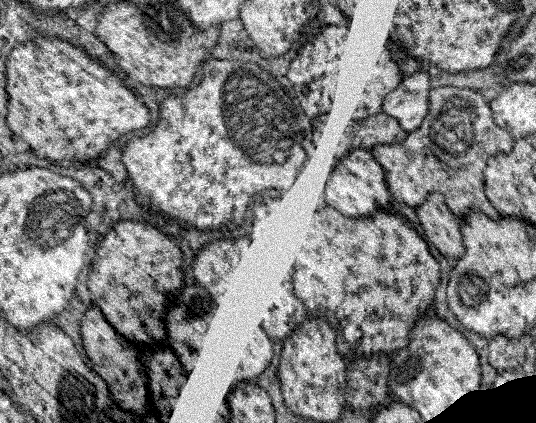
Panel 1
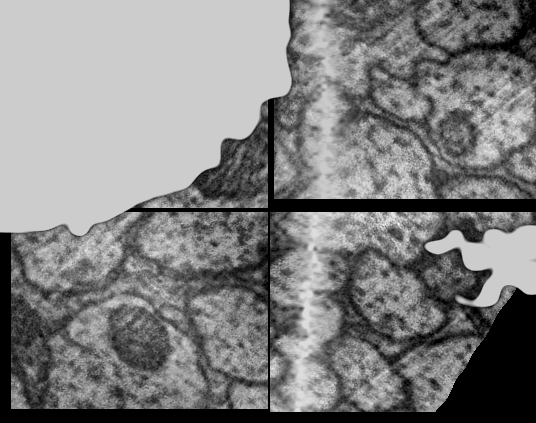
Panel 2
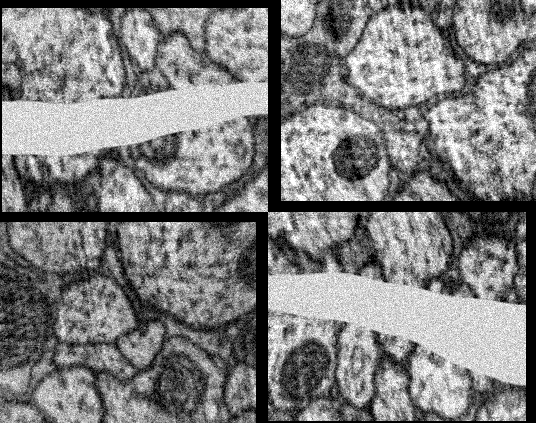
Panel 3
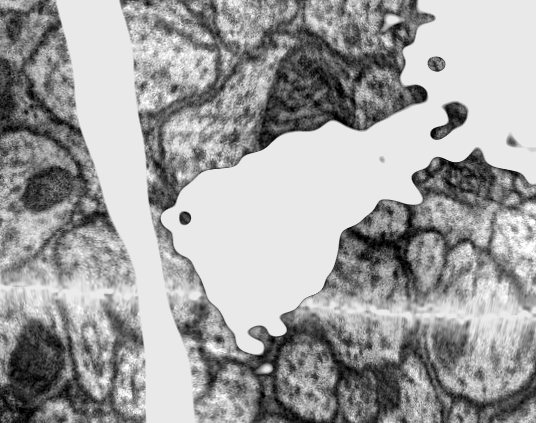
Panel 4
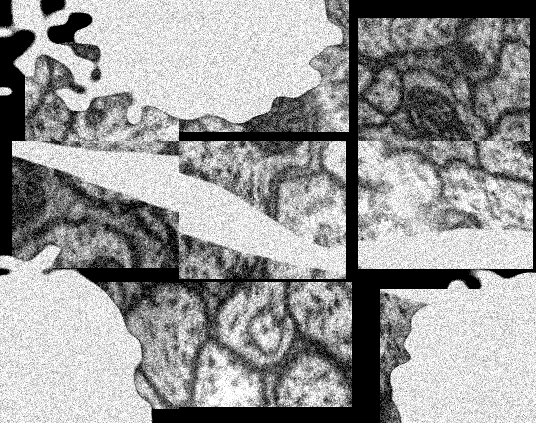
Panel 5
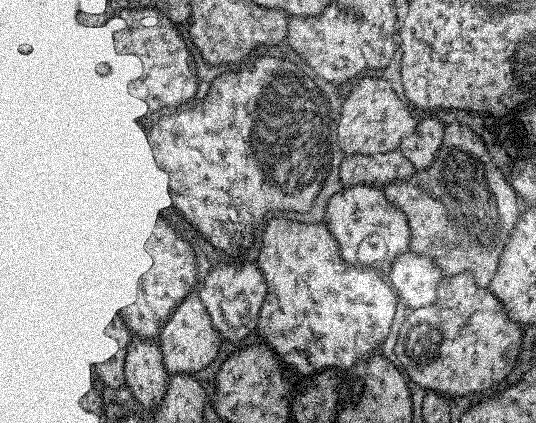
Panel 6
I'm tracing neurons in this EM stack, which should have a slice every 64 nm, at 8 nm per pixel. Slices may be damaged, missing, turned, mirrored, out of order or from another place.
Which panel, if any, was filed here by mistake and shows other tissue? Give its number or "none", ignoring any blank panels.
none

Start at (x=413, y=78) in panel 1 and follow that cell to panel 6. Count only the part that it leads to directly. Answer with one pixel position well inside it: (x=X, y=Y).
(x=422, y=146)

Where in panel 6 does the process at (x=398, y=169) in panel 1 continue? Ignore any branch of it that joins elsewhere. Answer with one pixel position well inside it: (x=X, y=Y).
(x=458, y=215)

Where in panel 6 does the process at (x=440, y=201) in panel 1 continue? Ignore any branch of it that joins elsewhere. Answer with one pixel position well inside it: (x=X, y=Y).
(x=416, y=275)

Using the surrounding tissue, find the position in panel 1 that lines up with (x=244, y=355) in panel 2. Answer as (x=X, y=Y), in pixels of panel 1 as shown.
(x=125, y=300)

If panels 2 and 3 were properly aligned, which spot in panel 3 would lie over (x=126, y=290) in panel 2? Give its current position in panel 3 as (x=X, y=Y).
(x=389, y=124)

